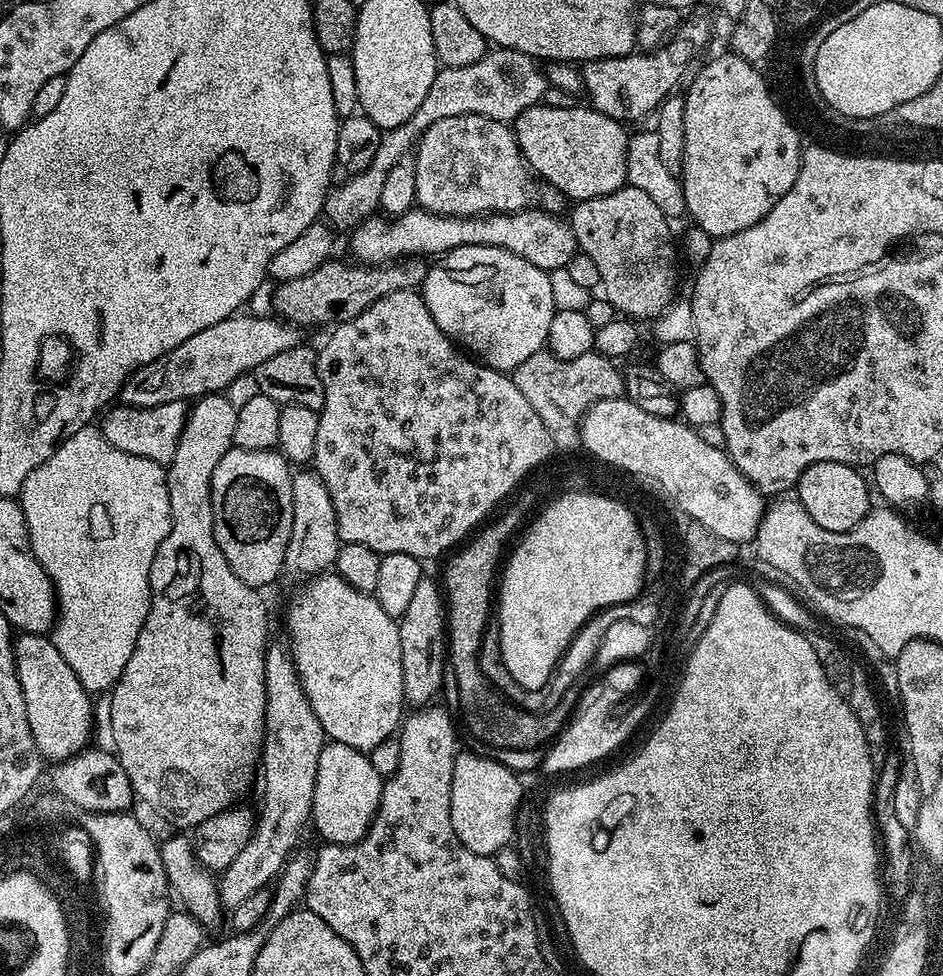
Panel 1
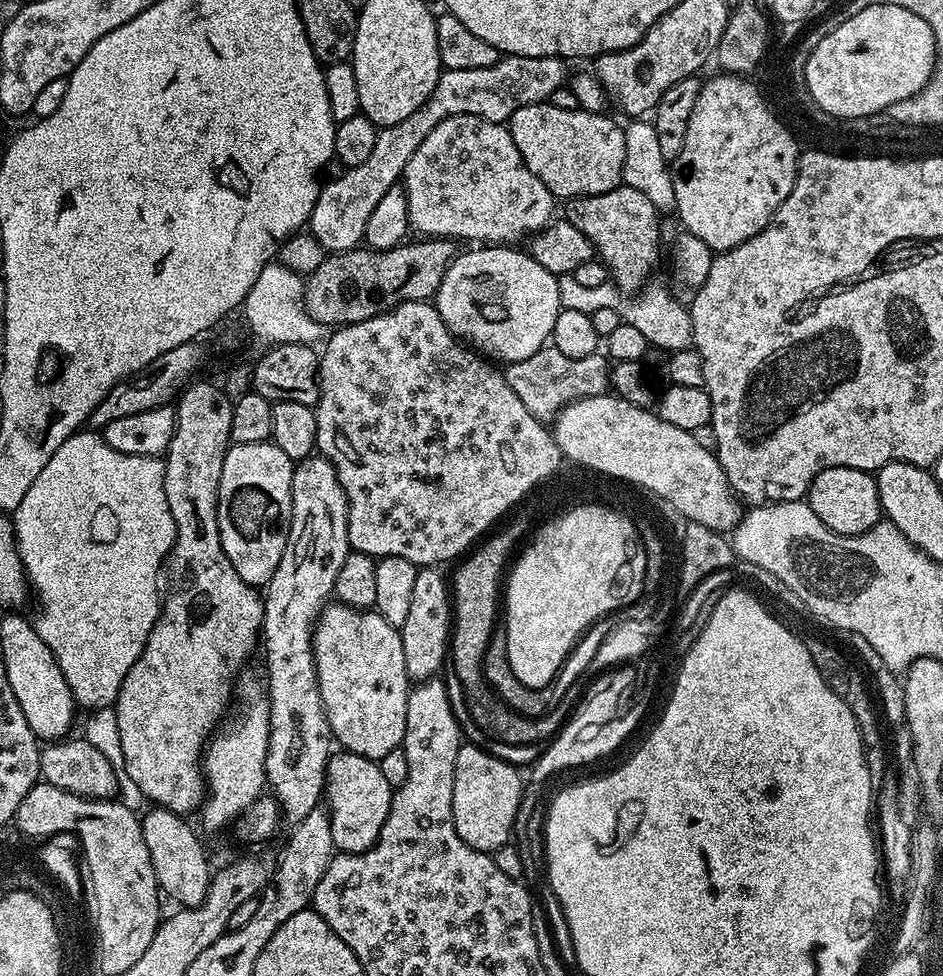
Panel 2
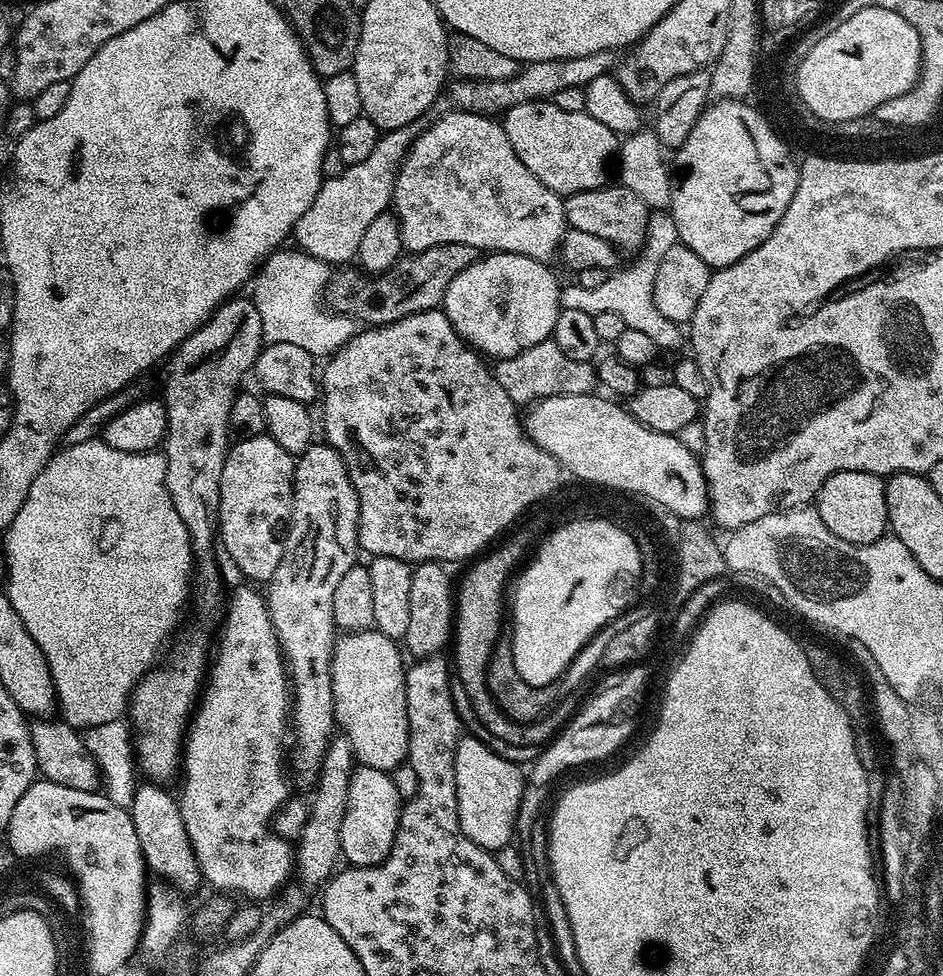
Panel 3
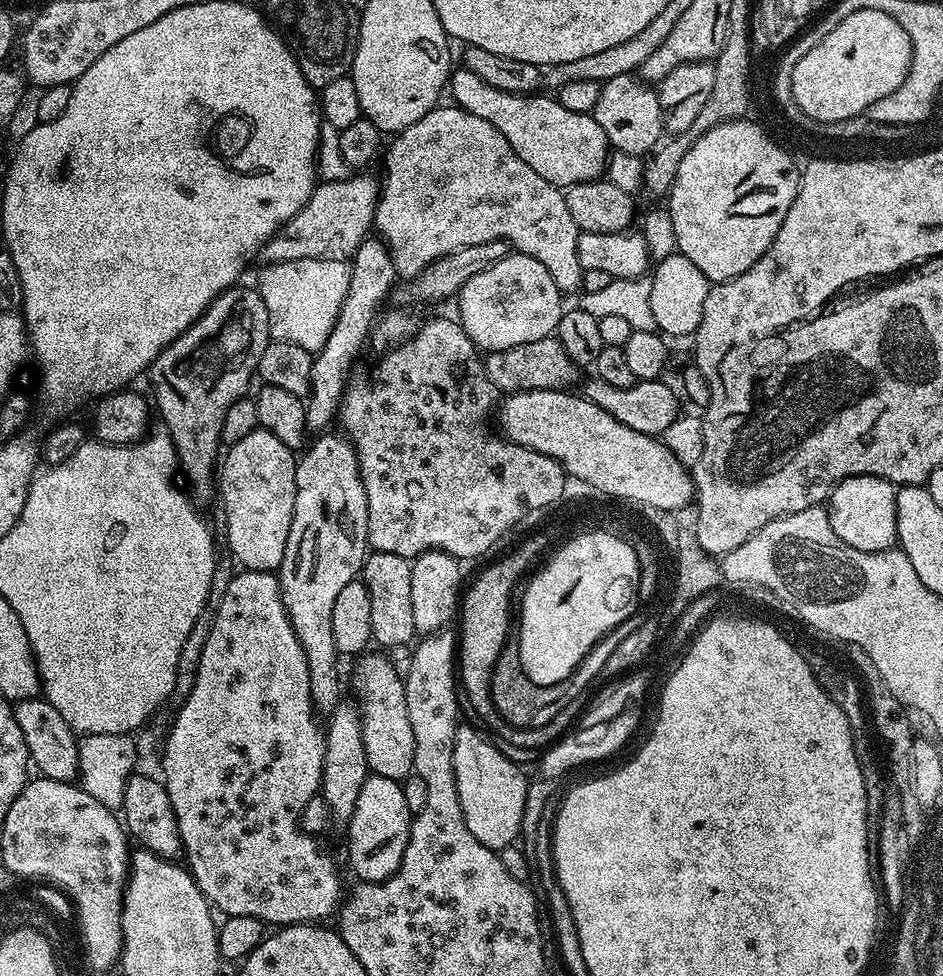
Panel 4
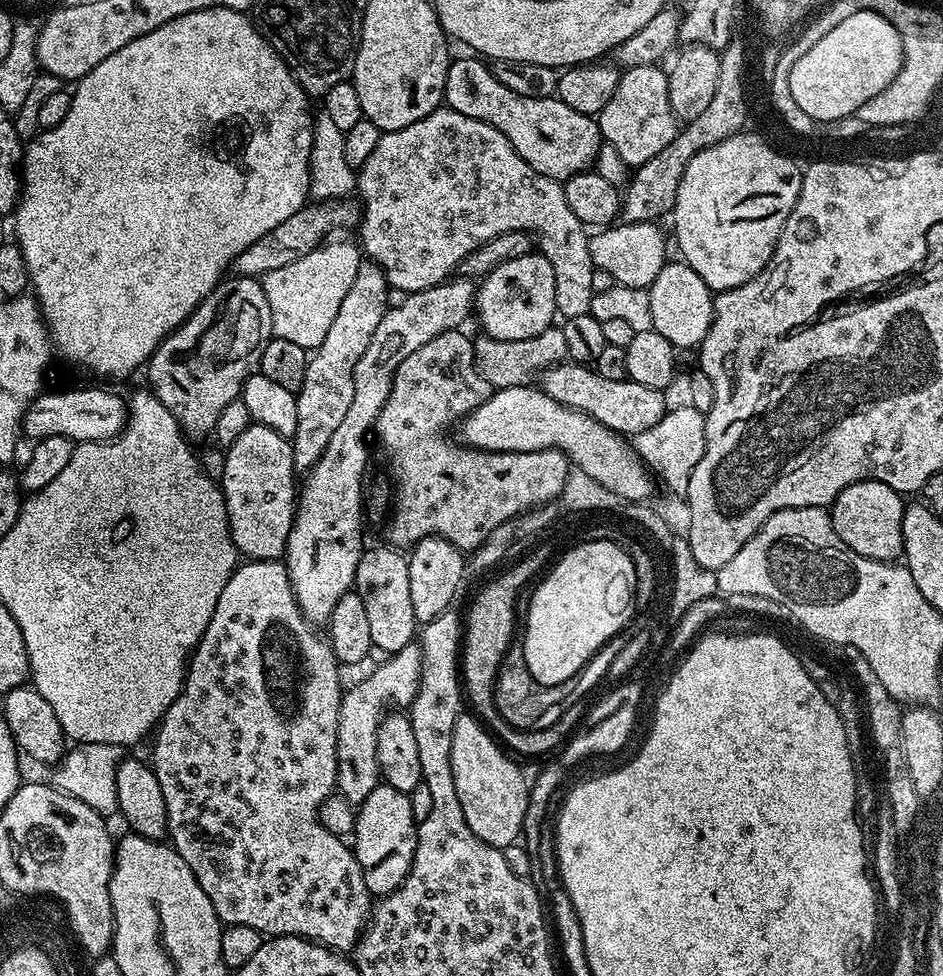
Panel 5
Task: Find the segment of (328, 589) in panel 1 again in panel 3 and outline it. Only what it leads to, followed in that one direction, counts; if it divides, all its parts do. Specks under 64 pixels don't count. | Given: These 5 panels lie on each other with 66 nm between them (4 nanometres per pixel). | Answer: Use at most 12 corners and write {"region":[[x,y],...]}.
{"region":[[369,630],[332,657],[334,714],[363,767],[408,758],[405,653]]}

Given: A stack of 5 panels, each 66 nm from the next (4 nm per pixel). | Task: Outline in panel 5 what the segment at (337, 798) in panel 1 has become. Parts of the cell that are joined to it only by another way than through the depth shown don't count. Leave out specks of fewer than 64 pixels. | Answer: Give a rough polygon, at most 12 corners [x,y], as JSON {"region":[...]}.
{"region":[[381,782],[355,809],[354,851],[376,898],[402,886],[418,823]]}

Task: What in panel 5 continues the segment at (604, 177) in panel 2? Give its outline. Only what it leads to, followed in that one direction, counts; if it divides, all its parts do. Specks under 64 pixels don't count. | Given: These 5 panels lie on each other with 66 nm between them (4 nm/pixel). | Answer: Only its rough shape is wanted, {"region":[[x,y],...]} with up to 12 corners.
{"region":[[453,59],[447,107],[494,126],[529,166],[569,180],[595,165],[593,117],[522,98],[483,59]]}

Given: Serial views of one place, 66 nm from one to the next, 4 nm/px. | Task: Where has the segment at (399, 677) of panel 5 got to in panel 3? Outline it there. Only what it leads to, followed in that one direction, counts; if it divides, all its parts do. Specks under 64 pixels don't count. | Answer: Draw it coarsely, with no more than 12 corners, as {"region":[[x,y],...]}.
{"region":[[350,742],[330,743],[294,876],[319,889],[342,860],[342,818],[354,771]]}

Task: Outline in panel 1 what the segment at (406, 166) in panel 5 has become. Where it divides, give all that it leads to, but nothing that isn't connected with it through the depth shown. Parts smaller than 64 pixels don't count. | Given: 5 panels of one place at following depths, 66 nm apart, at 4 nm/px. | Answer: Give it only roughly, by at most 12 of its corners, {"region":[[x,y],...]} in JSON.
{"region":[[478,114],[424,131],[416,204],[436,216],[529,207],[515,131]]}

